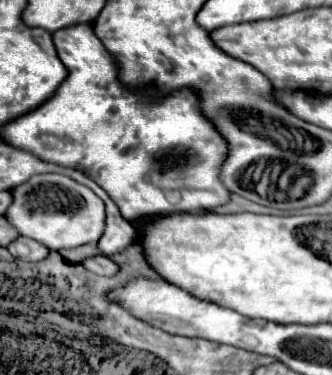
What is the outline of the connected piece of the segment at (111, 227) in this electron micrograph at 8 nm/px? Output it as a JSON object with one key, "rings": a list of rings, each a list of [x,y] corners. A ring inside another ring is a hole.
{"rings":[[[105,196],[103,202],[105,202],[107,218],[105,218],[105,232],[99,238],[99,248],[103,254],[115,254],[115,252],[121,252],[123,248],[131,246],[137,238],[137,232],[131,222],[123,220],[115,202],[109,196]]]}

